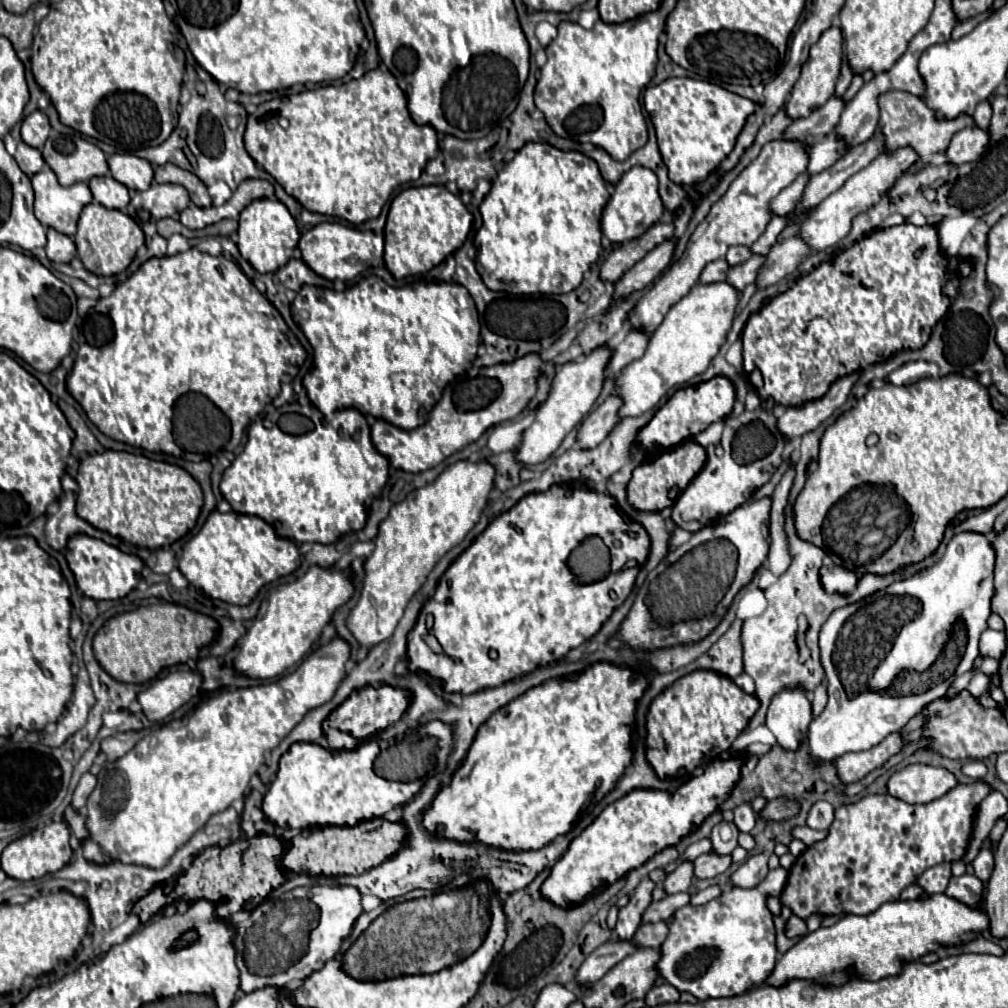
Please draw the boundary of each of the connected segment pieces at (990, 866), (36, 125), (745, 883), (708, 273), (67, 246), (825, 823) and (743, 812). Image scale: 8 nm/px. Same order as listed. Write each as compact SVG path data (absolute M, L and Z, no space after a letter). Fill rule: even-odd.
M980 850L978 856L974 858L972 862L974 870L976 870L976 876L986 882L990 876L992 876L992 870L994 870L994 854L990 850Z
M40 110L32 112L30 116L26 116L22 120L21 138L23 142L26 142L28 146L34 146L38 150L44 148L44 142L50 134L50 122L48 122L48 116Z
M756 854L750 856L740 868L730 876L730 886L738 888L754 888L758 886L768 874L768 856L766 854Z
M724 258L714 260L714 262L710 262L710 264L704 268L700 280L706 282L706 284L708 284L708 282L720 282L720 280L726 280L728 270L730 270L730 264L726 264Z
M48 228L46 254L52 262L70 262L76 256L76 244L70 236L60 234L54 228Z
M816 802L810 808L806 824L812 830L828 830L832 822L834 822L834 806L830 802Z
M744 802L738 808L734 808L734 824L738 826L740 832L750 832L754 828L756 816L754 816L750 802Z

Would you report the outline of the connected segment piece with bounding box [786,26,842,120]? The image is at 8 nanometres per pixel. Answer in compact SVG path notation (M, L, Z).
M832 26L826 32L822 32L820 40L814 44L814 48L810 48L810 58L802 66L802 76L798 78L798 84L794 84L790 100L786 102L786 116L790 116L792 120L806 118L812 110L826 104L826 100L834 94L836 80L840 74L840 62L842 62L842 32L840 28Z

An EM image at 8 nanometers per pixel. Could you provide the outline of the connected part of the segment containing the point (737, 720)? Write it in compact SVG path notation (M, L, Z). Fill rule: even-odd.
M696 670L678 678L658 694L646 714L648 750L646 760L660 780L674 780L706 766L742 734L758 710L756 696L742 692L730 678L710 670Z

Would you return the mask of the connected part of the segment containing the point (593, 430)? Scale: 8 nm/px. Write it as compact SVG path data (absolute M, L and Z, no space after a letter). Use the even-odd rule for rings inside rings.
M618 396L606 398L592 414L588 414L578 430L578 444L580 448L594 448L598 446L616 426L618 426Z

